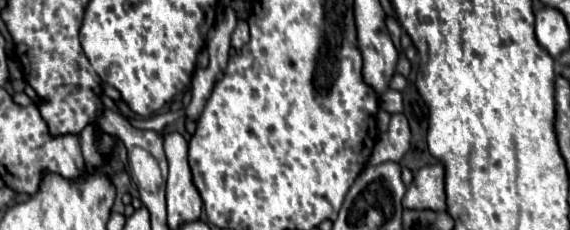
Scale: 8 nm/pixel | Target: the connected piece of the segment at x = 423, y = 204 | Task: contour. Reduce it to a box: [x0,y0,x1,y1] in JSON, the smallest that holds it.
[403,165,445,211]

